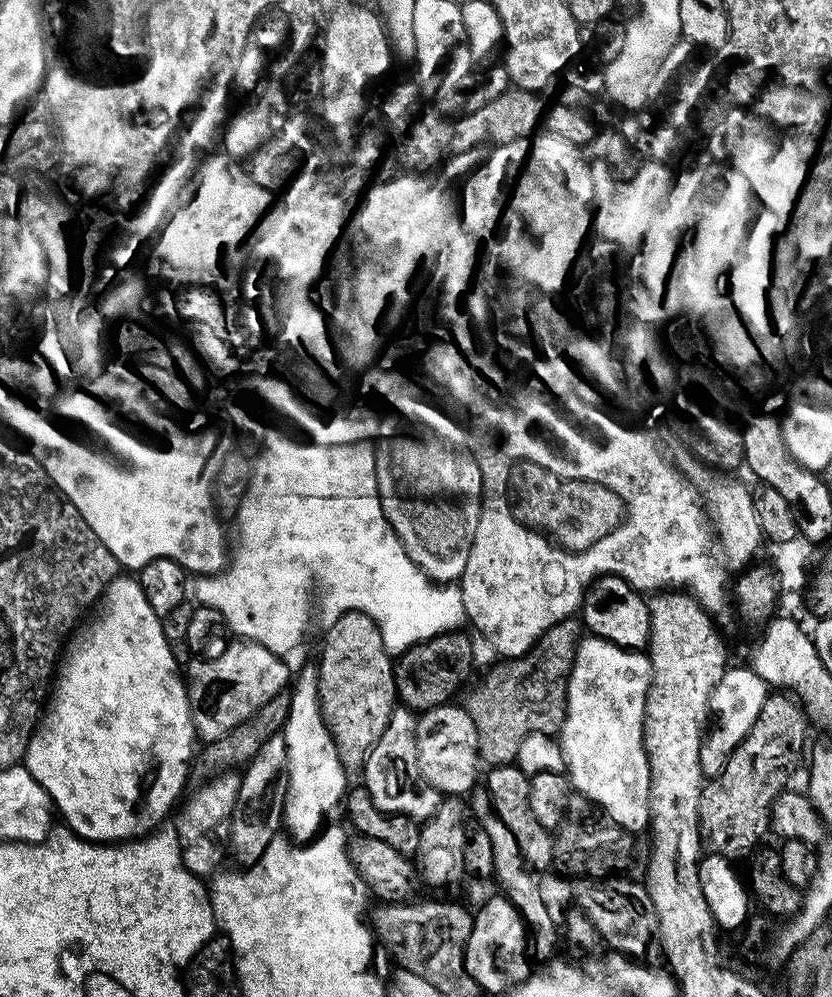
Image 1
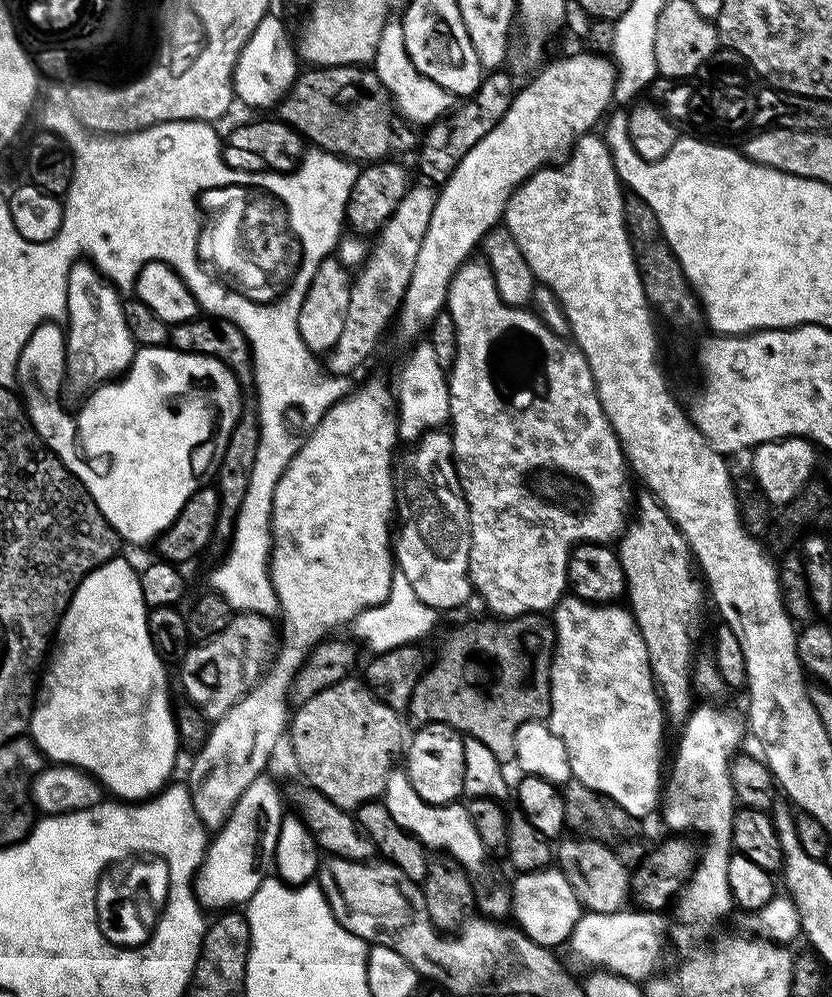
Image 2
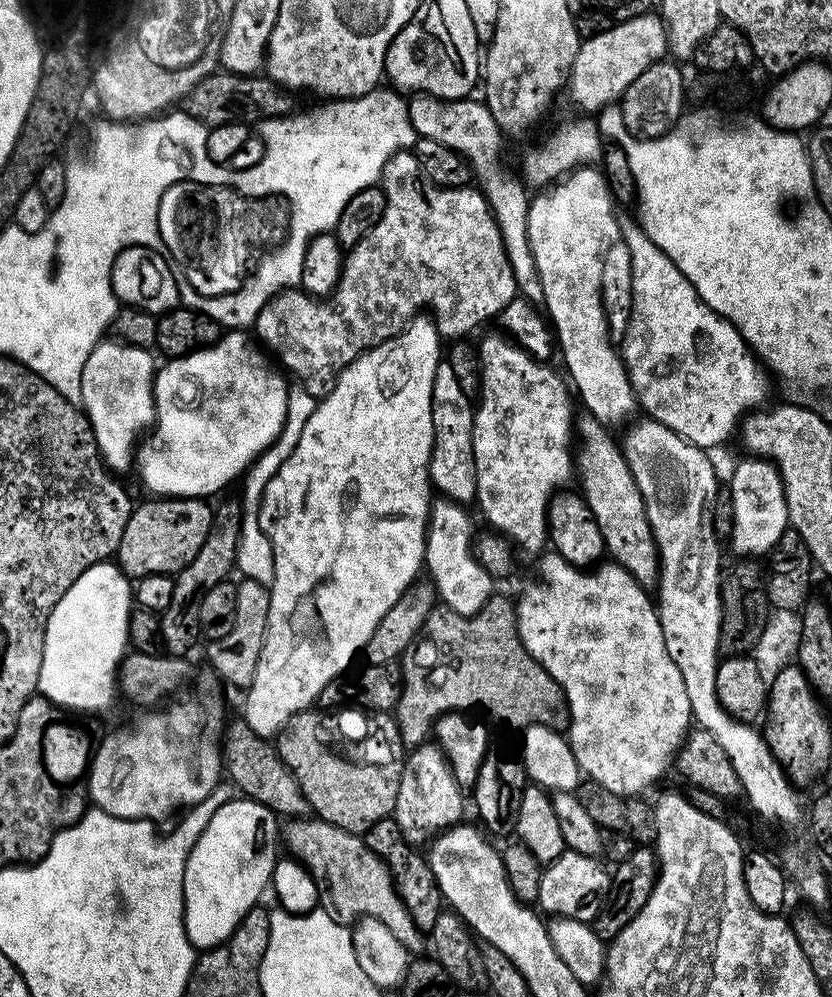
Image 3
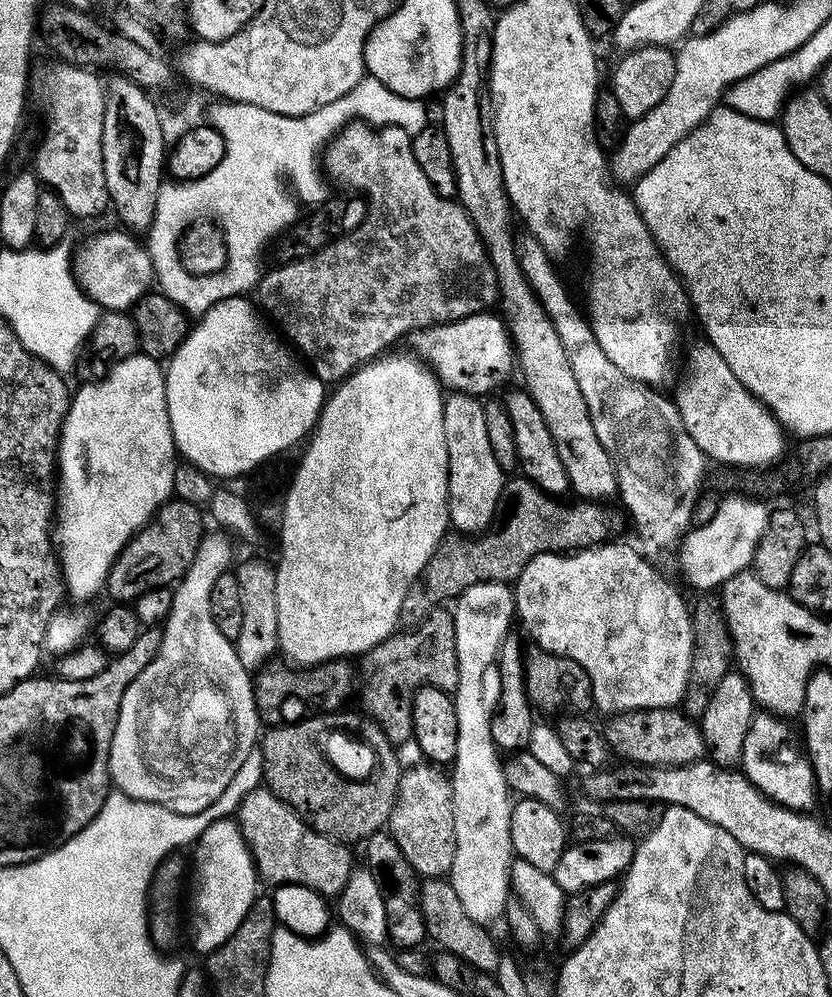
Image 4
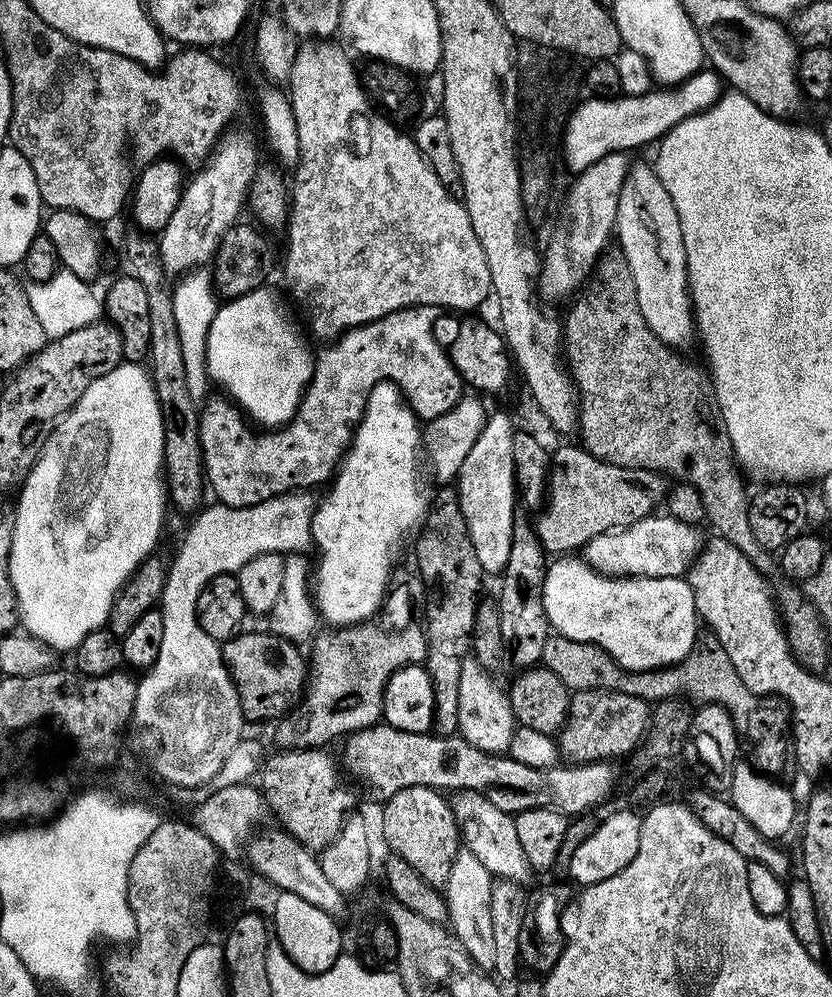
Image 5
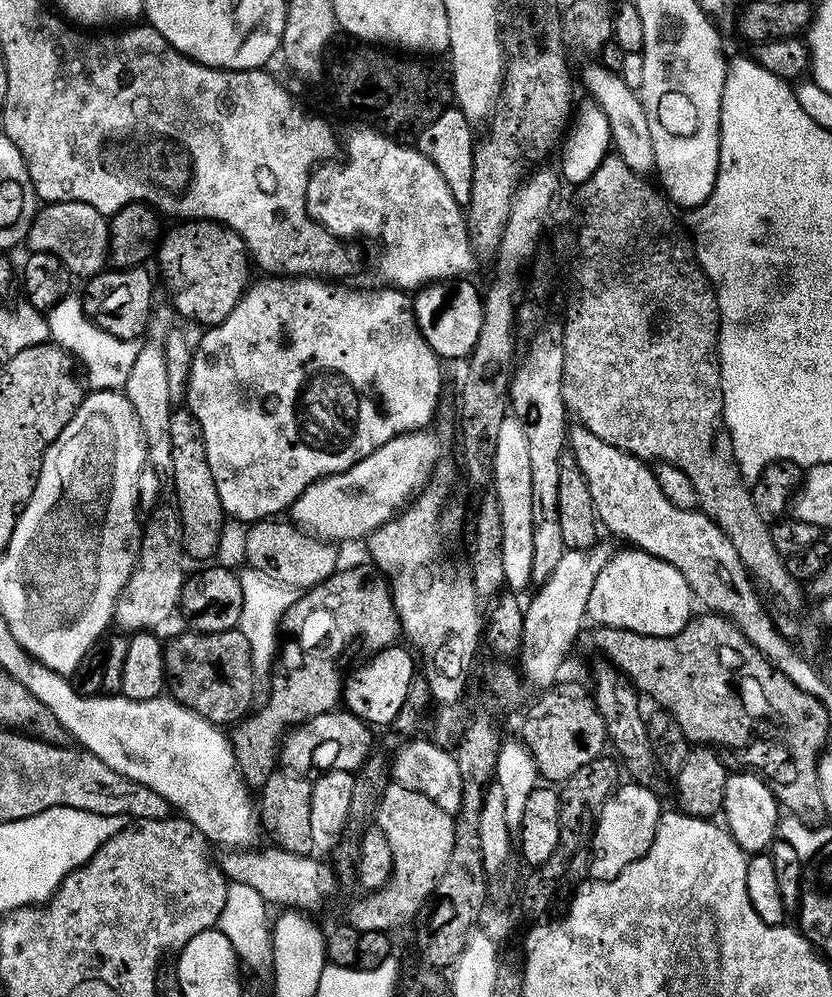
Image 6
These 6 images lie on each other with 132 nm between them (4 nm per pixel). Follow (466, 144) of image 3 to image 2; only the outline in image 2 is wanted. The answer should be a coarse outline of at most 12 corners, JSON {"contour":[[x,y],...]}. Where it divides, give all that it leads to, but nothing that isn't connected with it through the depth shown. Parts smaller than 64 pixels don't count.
{"contour":[[389,19],[374,71],[409,125],[434,124],[458,104],[408,57]]}

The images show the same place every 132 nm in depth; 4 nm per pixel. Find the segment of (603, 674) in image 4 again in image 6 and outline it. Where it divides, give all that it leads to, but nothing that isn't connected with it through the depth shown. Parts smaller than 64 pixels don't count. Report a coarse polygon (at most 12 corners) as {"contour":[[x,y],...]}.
{"contour":[[646,552],[613,555],[587,619],[637,636],[673,636],[692,590]]}

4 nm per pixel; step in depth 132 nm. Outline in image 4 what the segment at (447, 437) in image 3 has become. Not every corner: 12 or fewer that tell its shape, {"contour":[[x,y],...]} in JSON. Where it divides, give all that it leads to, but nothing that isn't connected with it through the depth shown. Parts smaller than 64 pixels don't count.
{"contour":[[444,399],[449,523],[481,533],[506,481],[481,399]]}

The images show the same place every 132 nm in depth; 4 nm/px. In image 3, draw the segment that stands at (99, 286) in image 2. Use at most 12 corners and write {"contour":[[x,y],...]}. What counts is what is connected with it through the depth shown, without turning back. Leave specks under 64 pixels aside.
{"contour":[[101,342],[82,408],[107,467],[154,420],[153,353]]}

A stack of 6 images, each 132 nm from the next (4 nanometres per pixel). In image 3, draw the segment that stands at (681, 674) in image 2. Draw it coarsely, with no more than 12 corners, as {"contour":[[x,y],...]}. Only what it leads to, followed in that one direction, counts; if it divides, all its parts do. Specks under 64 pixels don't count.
{"contour":[[574,420],[579,487],[604,551],[645,586],[660,555],[624,449]]}

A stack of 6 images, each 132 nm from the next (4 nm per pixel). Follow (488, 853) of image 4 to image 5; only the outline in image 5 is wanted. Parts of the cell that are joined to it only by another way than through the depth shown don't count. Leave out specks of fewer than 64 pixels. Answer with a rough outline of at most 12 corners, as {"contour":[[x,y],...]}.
{"contour":[[462,848],[444,885],[450,930],[484,971],[494,878]]}

